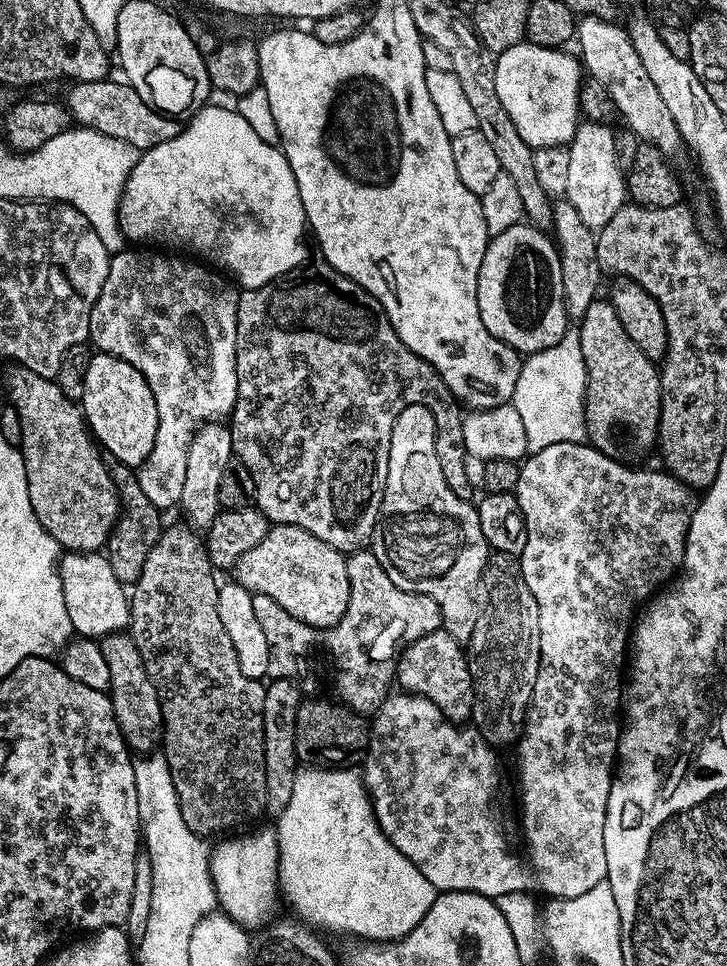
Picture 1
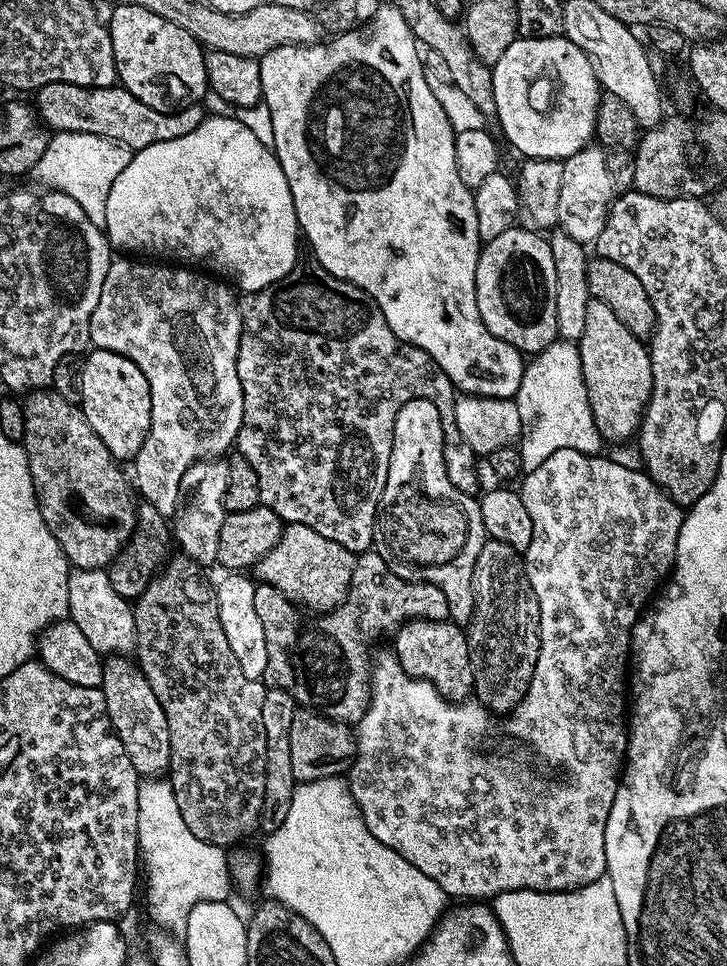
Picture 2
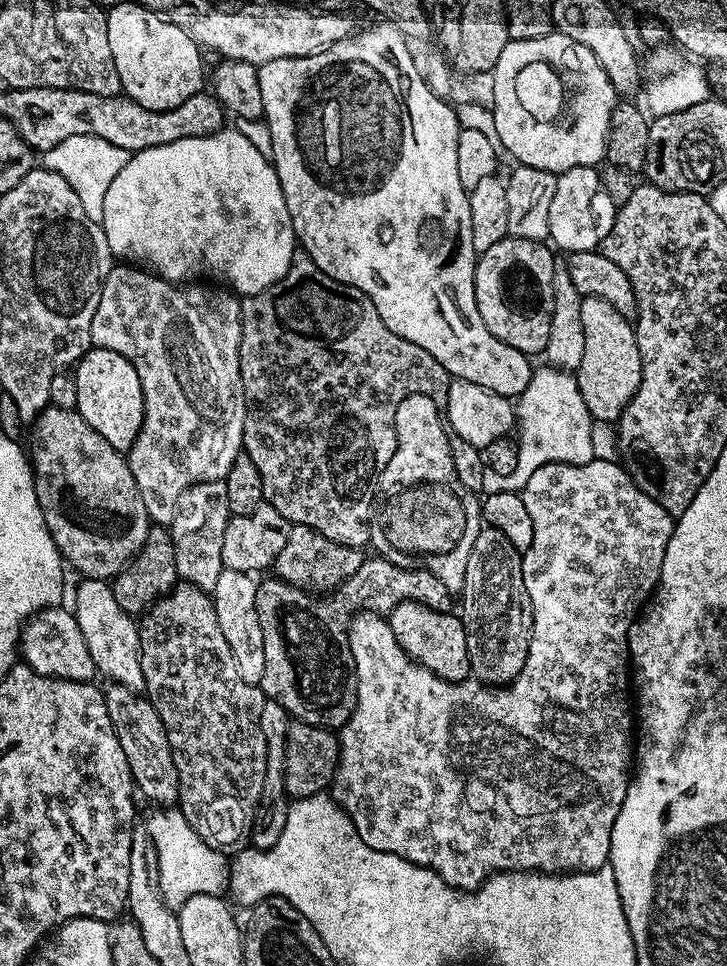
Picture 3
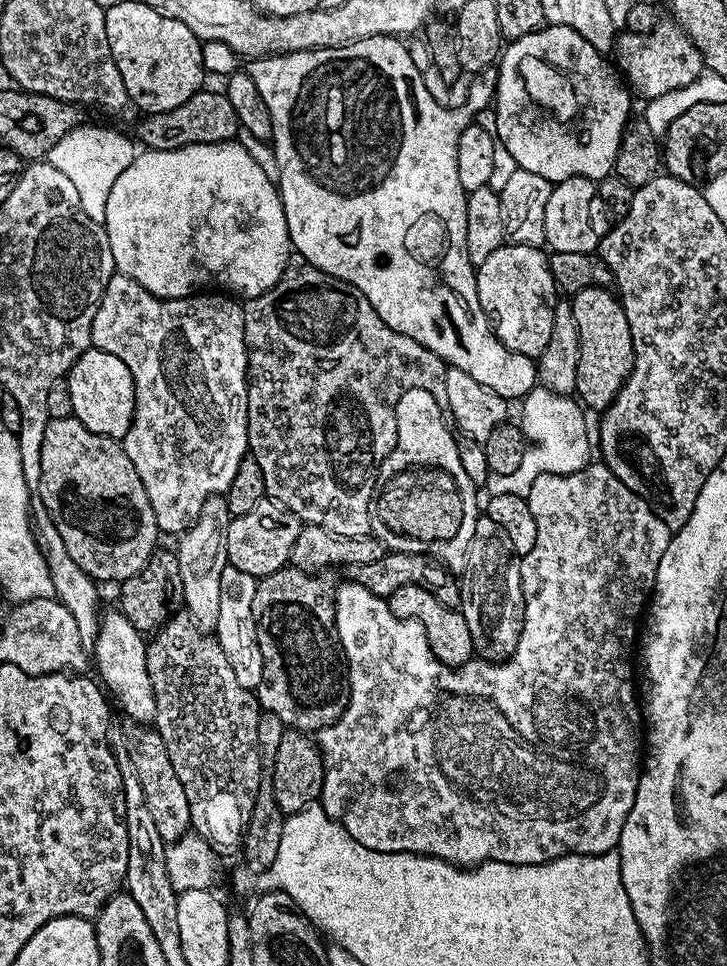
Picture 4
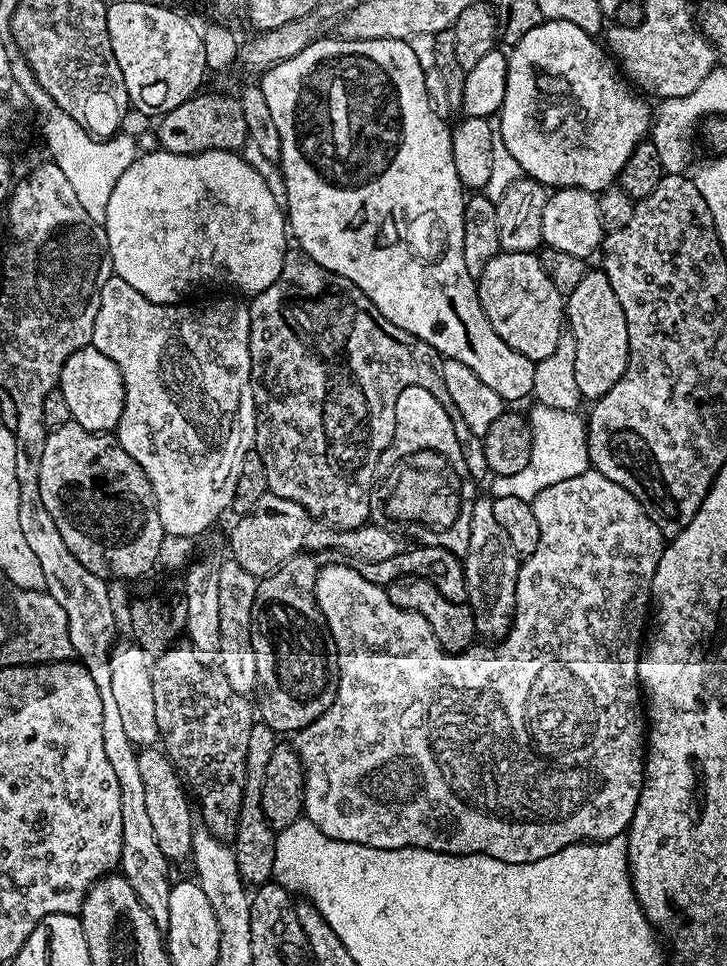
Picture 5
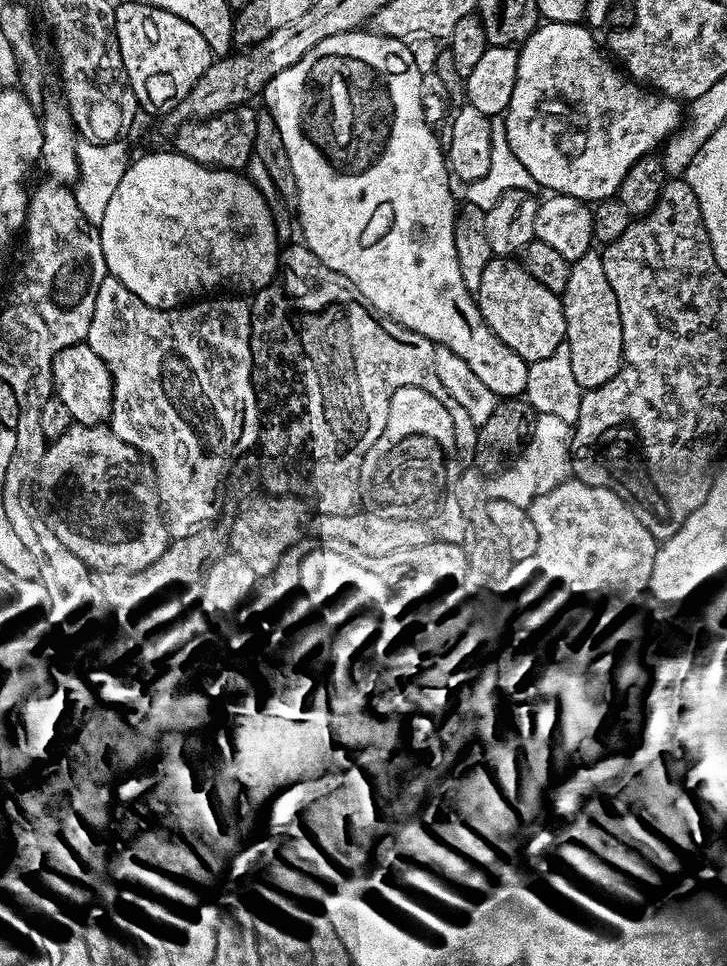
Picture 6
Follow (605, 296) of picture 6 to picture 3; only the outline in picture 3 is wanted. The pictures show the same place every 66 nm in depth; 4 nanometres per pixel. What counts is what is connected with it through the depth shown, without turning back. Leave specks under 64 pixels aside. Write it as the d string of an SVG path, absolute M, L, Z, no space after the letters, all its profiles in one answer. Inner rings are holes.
M586 296L581 302L582 325L588 334L594 334L599 328L620 328L620 332L608 332L604 340L608 344L617 344L616 349L602 349L588 346L582 355L582 362L575 373L576 380L580 383L580 393L589 410L596 408L596 399L600 396L600 384L609 384L612 388L625 388L628 394L638 390L640 385L640 355L636 349L636 337L633 335L634 328L626 322L626 317L618 314L610 302L606 302L601 296Z

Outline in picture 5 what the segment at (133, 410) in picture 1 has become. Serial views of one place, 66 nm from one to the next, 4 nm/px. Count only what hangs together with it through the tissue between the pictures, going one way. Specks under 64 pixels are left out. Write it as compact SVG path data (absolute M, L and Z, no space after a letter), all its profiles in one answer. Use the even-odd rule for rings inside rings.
M91 346L74 350L60 371L58 391L70 405L72 420L91 432L115 433L124 409L124 383L122 374L102 350Z

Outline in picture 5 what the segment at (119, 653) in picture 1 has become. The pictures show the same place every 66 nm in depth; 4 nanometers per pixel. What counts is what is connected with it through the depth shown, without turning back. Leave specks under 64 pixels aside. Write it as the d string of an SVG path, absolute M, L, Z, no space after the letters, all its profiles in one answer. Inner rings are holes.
M159 747L140 748L136 757L142 787L146 793L146 814L150 817L154 838L158 838L158 847L169 862L187 861L192 855L192 829L194 827L192 816L194 820L194 814L183 781L180 779L180 773L172 764L172 759L168 757L167 752Z

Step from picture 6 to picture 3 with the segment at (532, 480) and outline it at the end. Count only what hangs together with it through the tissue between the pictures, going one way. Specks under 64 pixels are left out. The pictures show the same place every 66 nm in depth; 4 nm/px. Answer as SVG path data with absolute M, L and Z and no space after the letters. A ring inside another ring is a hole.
M537 367L526 390L515 405L518 421L518 466L506 477L489 475L484 492L520 492L530 482L530 474L547 464L585 464L594 458L592 452L592 415L580 393L580 383L571 371Z

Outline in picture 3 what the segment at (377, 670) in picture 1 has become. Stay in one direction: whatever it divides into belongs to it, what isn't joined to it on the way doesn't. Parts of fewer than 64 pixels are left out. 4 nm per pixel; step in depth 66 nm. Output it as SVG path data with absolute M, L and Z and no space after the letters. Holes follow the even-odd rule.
M383 558L375 559L365 559L355 574L340 585L338 592L341 596L333 602L332 608L327 608L320 601L323 599L319 595L309 594L304 589L295 588L279 578L264 581L261 579L257 583L256 608L259 625L262 628L262 643L266 650L266 670L262 670L258 686L267 699L278 702L278 706L285 708L289 717L329 730L343 728L350 718L356 705L356 667L352 665L348 629L344 625L349 623L350 617L357 610L387 614L402 602L413 600L430 606L430 610L453 611L454 593L446 586L446 582L442 582L442 578L438 578L433 572L427 572L425 568L403 568L394 566L394 562Z

